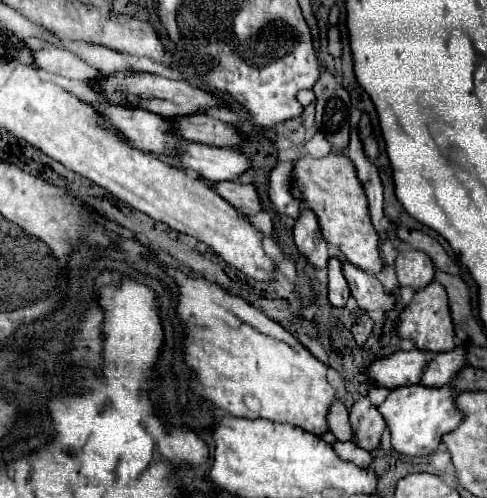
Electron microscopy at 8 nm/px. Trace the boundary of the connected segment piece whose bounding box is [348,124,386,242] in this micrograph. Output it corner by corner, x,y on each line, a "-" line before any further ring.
354,124
352,134
350,134
350,152
348,152
350,160
356,164
358,170
358,178
362,180
364,188
366,188
366,196
370,202
370,214
372,214
372,224
374,228
382,234
382,242
386,238
380,220
382,220
382,182
380,182
380,174
378,168
372,164
372,160
368,160
368,156
364,154
362,142
358,138
358,124

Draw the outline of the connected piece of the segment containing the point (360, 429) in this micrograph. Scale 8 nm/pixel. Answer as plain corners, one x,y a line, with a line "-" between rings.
366,394
354,402
350,410
350,422
356,430
354,442
358,446
362,446
364,450
372,450
380,444
380,436
386,428
386,422

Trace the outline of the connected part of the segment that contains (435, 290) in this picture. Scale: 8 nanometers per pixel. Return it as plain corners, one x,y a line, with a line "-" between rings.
434,280
426,288
416,292
412,302
400,314
398,334
400,334
400,338
412,340
416,344
416,348
426,350
426,352
434,352
434,354
448,352
456,346
454,326
452,326
452,316
450,316
450,310
448,310
448,296
444,294
444,286
438,286
438,282

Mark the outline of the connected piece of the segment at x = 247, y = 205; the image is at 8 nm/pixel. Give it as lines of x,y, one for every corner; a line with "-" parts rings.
218,182
216,190
226,202
230,202
236,210
240,210
246,216
252,216
262,210
258,190
252,182

